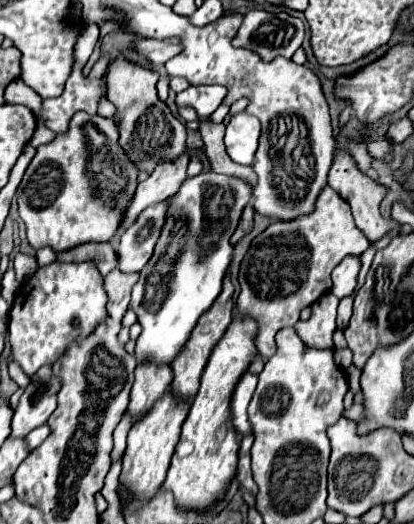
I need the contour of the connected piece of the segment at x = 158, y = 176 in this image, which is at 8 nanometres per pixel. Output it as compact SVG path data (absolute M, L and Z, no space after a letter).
M185 150L173 162L159 162L159 166L155 166L155 170L147 176L147 180L139 182L135 198L133 198L133 202L125 214L125 220L113 240L117 240L145 208L171 198L175 194L175 190L179 190L179 184L187 176L187 164L189 164L189 152Z

